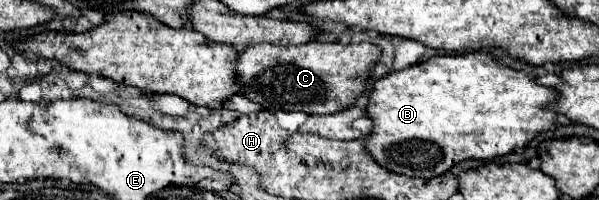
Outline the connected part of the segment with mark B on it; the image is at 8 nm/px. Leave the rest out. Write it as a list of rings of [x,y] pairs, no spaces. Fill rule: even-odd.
[[[487,54],[433,56],[405,70],[389,72],[373,84],[367,104],[367,116],[373,122],[373,130],[365,138],[365,150],[369,150],[379,166],[395,174],[433,178],[469,158],[493,160],[495,156],[525,148],[539,132],[555,128],[557,114],[549,110],[555,96],[553,88],[535,84],[525,72],[501,66]]]

